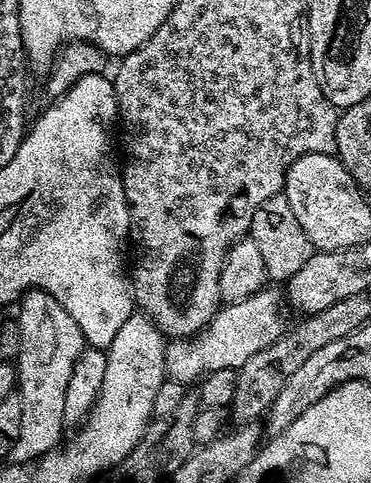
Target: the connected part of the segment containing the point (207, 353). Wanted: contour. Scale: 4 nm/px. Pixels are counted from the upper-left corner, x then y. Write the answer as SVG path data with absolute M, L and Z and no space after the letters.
M264 288L253 296L245 296L245 300L226 303L211 318L206 330L192 334L189 338L170 339L165 348L167 378L172 382L180 382L187 388L190 387L190 382L198 383L213 372L237 371L249 356L256 355L261 348L269 348L269 344L281 337L285 329L284 295L271 289L275 288Z

